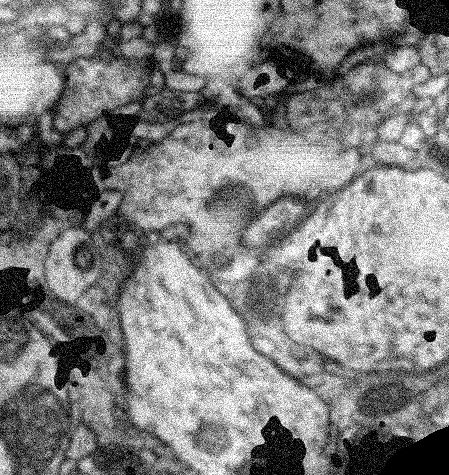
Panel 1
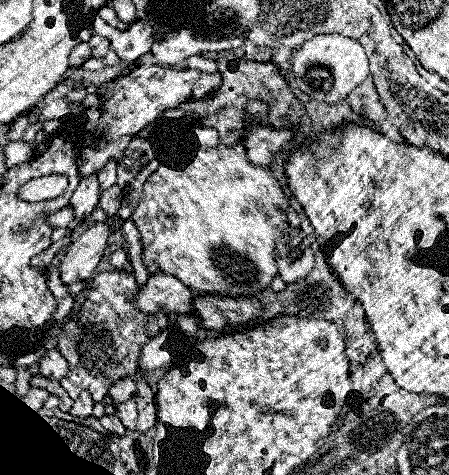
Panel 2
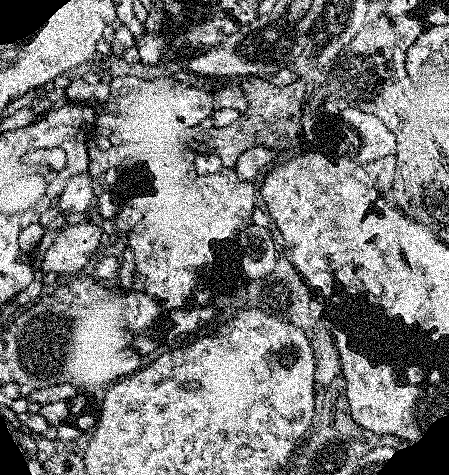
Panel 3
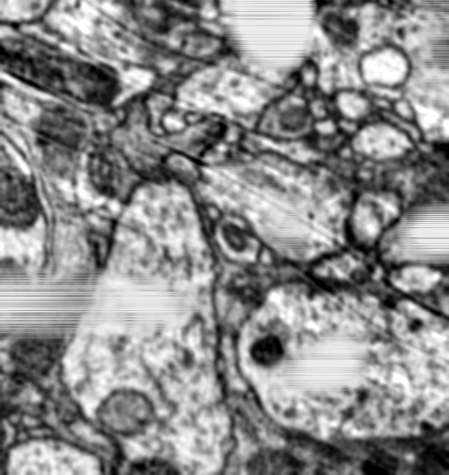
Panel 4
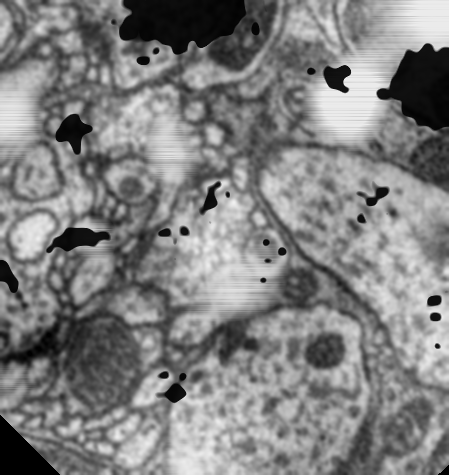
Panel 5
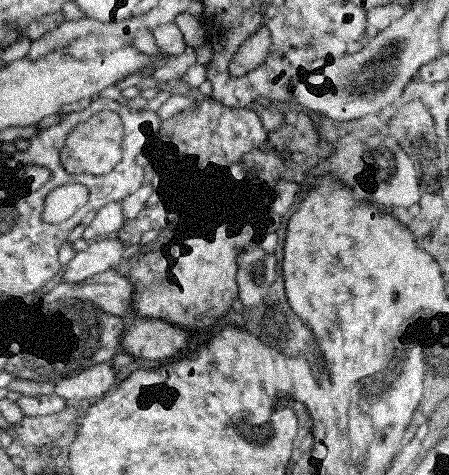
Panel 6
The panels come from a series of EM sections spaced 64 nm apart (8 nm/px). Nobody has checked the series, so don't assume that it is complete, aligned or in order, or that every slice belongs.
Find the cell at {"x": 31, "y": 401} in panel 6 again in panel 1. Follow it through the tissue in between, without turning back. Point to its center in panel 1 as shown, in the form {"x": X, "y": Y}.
{"x": 412, "y": 136}

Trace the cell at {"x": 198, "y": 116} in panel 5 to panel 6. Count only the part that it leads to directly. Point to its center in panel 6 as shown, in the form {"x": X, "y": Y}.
{"x": 272, "y": 118}

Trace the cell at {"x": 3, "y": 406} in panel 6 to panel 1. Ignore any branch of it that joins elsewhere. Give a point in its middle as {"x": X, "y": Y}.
{"x": 430, "y": 115}

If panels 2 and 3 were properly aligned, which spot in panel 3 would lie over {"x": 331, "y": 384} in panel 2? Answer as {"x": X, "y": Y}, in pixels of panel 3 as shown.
{"x": 293, "y": 407}

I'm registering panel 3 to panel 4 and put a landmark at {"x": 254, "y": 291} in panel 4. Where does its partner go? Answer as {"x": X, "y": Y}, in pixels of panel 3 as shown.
{"x": 271, "y": 297}

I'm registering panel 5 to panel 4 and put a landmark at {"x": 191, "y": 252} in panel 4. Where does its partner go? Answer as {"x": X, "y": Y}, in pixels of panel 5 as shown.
{"x": 315, "y": 232}

